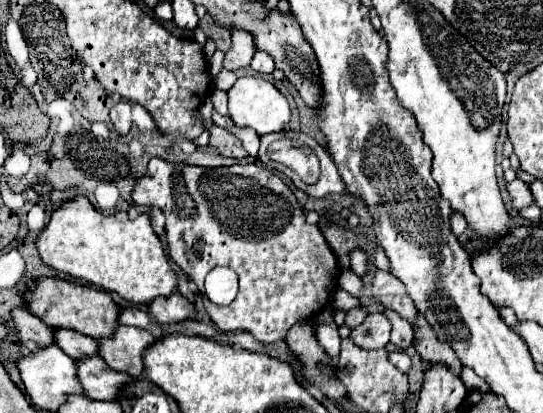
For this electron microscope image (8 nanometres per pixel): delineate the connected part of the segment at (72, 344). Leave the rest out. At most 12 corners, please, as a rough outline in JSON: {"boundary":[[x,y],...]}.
{"boundary":[[57,330],[55,342],[73,360],[99,354],[95,338]]}

